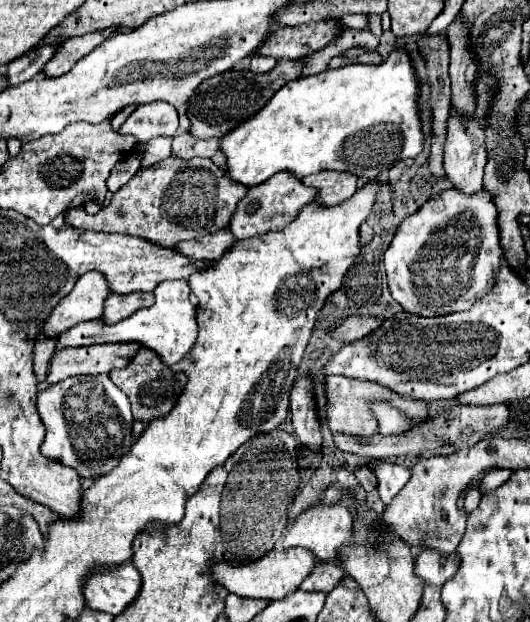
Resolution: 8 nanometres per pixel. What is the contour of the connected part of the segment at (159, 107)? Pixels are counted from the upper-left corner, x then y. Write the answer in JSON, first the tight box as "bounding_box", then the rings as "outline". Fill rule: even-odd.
{"bounding_box":[118,101,178,145],"outline":[[[160,101],[134,109],[134,113],[122,123],[118,133],[132,135],[140,145],[146,145],[154,137],[172,137],[178,129],[176,107]]]}

